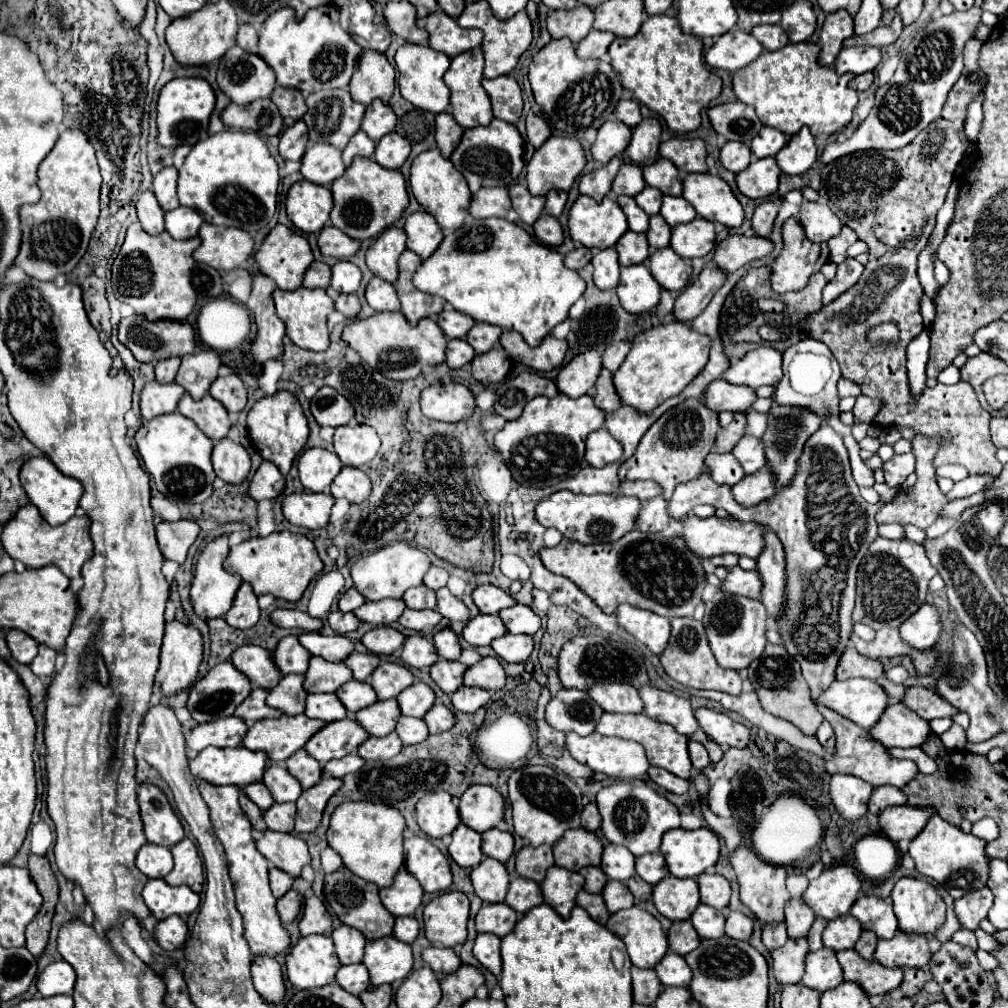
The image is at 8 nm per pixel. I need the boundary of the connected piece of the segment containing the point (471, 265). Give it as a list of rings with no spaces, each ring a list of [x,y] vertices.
[[[468,217],[460,229],[446,233],[434,255],[422,261],[422,265],[414,273],[412,283],[422,293],[446,299],[448,303],[452,303],[454,309],[470,315],[476,321],[518,331],[532,347],[540,345],[540,341],[568,317],[568,309],[578,301],[578,297],[582,297],[586,289],[584,279],[564,265],[562,253],[538,243],[520,225],[500,217],[488,219]]]

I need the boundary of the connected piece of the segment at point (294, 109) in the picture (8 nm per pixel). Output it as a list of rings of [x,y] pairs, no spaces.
[[[276,85],[276,89],[272,91],[272,101],[280,109],[282,117],[292,117],[294,121],[298,121],[306,113],[304,95],[298,89],[288,89],[288,87]]]

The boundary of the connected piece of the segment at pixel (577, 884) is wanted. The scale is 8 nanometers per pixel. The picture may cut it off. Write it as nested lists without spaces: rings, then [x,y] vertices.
[[[558,865],[550,867],[546,873],[546,879],[542,881],[542,893],[544,901],[560,913],[564,919],[570,917],[570,911],[576,905],[576,895],[584,885],[584,877],[576,871],[562,869]]]

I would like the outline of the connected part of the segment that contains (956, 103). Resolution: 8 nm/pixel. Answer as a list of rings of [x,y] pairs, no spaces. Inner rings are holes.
[[[970,39],[966,43],[966,47],[964,47],[964,71],[962,71],[960,79],[956,81],[956,85],[950,89],[948,101],[944,103],[944,109],[942,109],[940,117],[936,121],[932,121],[932,125],[928,125],[928,129],[924,129],[924,133],[920,133],[920,137],[916,137],[916,141],[912,141],[912,145],[906,145],[904,149],[896,149],[896,151],[876,151],[874,149],[874,151],[850,153],[850,155],[844,155],[844,157],[840,157],[832,163],[824,165],[820,203],[826,203],[836,213],[836,217],[840,217],[840,221],[846,227],[854,229],[856,235],[868,243],[870,263],[866,265],[866,271],[862,273],[860,281],[852,289],[848,289],[848,293],[840,295],[836,301],[822,307],[814,315],[810,315],[804,321],[804,327],[808,329],[810,337],[814,337],[814,339],[818,339],[818,341],[822,341],[830,347],[830,351],[834,353],[834,357],[840,363],[844,379],[850,379],[850,381],[858,383],[862,387],[864,395],[878,397],[878,399],[884,401],[884,409],[876,415],[874,423],[880,423],[882,427],[906,425],[906,427],[914,427],[916,433],[930,435],[930,437],[936,437],[944,431],[950,431],[952,439],[948,441],[948,447],[956,447],[956,453],[952,453],[952,457],[940,457],[940,465],[958,463],[958,465],[964,465],[970,475],[998,477],[1000,471],[1002,471],[1002,463],[996,459],[996,447],[990,439],[990,429],[988,429],[990,413],[982,409],[976,393],[972,391],[972,385],[966,383],[966,381],[959,381],[955,385],[938,383],[934,389],[923,391],[918,398],[914,398],[913,395],[910,395],[910,389],[908,389],[906,367],[908,341],[912,341],[924,329],[922,315],[920,315],[920,301],[922,301],[924,291],[922,291],[922,285],[920,285],[918,275],[916,275],[918,253],[922,251],[922,247],[926,245],[926,241],[932,233],[932,227],[936,223],[936,213],[944,205],[948,187],[954,179],[954,171],[964,161],[966,153],[972,147],[972,143],[968,141],[968,137],[964,133],[964,123],[966,123],[968,105],[976,99],[976,95],[980,95],[984,91],[984,85],[986,85],[986,73],[978,65],[980,49],[982,49],[982,41],[978,41],[978,39]],[[882,321],[896,321],[898,323],[900,341],[876,345],[870,345],[866,341],[866,337],[864,337],[866,329],[870,325],[876,325],[876,323],[882,323]]]

